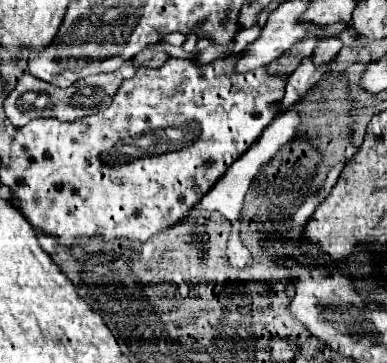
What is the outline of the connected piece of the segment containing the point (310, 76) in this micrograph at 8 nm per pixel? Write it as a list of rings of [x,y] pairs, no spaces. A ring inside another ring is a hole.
[[[305,57],[299,67],[293,71],[293,75],[287,81],[285,87],[285,101],[283,101],[283,113],[289,111],[299,99],[305,97],[305,93],[323,77],[323,67],[319,69],[313,63],[313,57]]]

